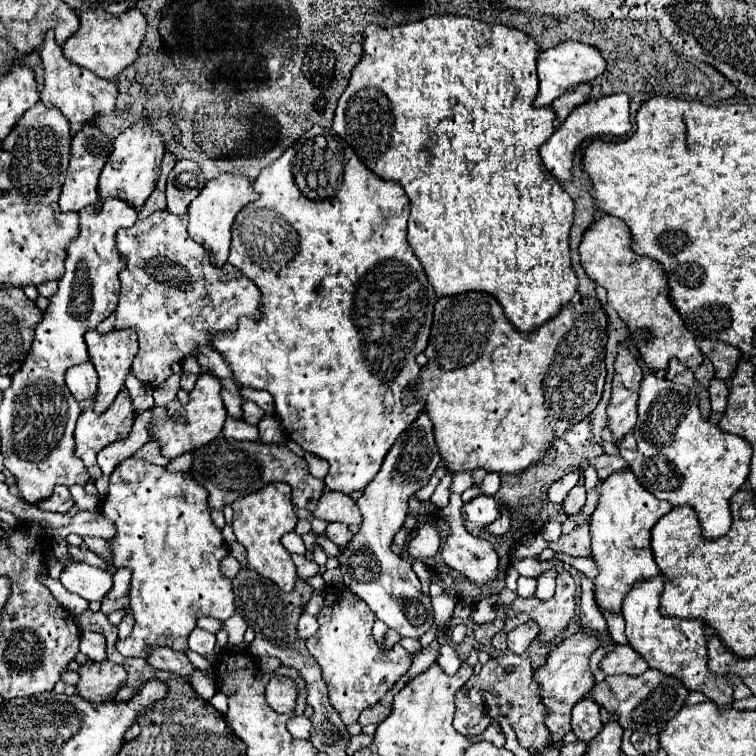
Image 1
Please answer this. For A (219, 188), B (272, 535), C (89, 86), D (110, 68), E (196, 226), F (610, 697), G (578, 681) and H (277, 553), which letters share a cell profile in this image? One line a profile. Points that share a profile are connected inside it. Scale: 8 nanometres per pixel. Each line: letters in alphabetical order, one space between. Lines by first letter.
A E
B H
C
D
F
G

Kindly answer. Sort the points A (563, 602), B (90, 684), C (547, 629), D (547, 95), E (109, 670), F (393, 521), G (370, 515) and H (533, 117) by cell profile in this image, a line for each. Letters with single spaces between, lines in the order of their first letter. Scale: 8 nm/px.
A C
B E
D
F G
H

